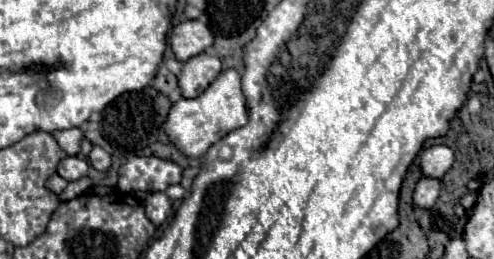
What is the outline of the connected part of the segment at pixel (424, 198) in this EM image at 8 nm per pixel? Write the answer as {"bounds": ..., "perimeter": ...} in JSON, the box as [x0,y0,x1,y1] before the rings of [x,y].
{"bounds":[413,177,441,209],"perimeter":[[[423,177],[417,187],[415,187],[415,193],[413,193],[413,203],[417,207],[423,207],[423,209],[429,209],[435,205],[437,197],[441,193],[441,179],[431,179],[431,177]]]}

